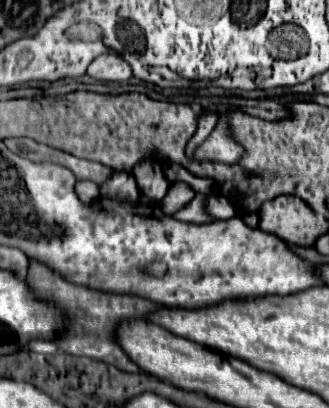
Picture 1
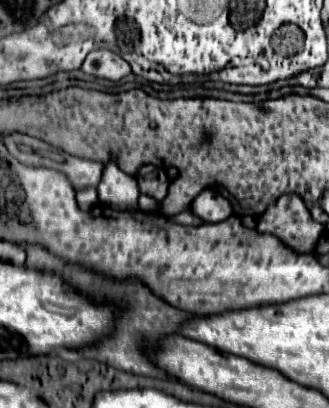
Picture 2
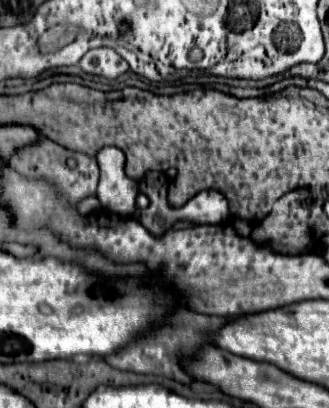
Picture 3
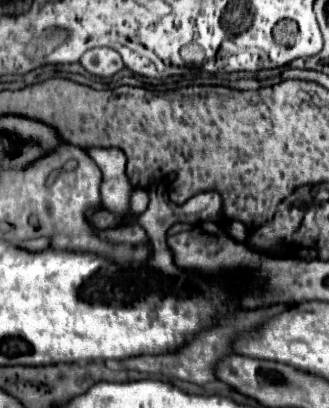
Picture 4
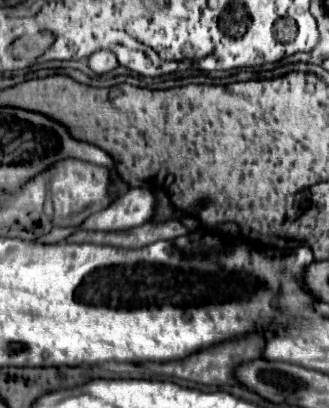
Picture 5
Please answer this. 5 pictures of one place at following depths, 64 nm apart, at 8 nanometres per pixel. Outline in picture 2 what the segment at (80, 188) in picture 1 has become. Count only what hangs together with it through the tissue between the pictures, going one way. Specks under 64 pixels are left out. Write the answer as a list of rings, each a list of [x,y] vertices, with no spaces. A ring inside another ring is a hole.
[[[88,188],[88,190],[78,192],[78,194],[76,194],[76,200],[78,200],[78,208],[80,208],[80,210],[90,210],[92,206],[98,204],[96,190],[94,190],[94,188]]]

